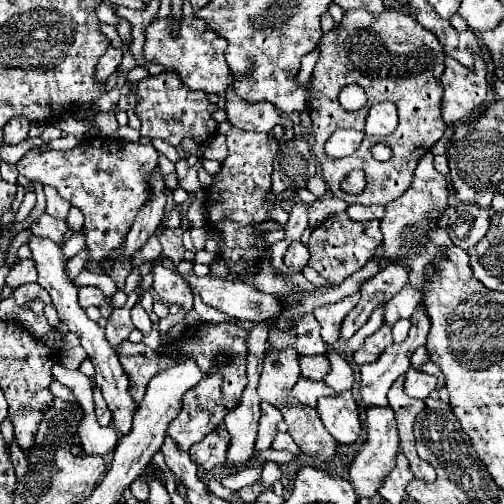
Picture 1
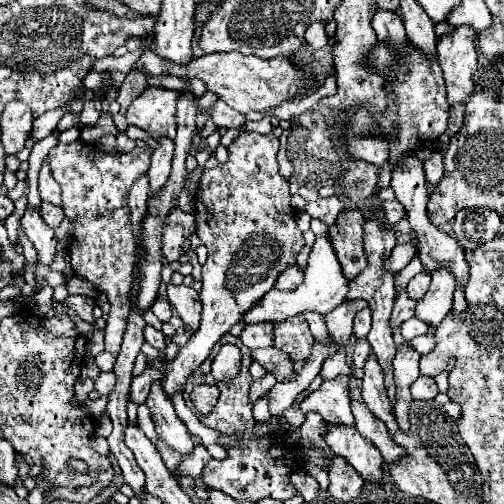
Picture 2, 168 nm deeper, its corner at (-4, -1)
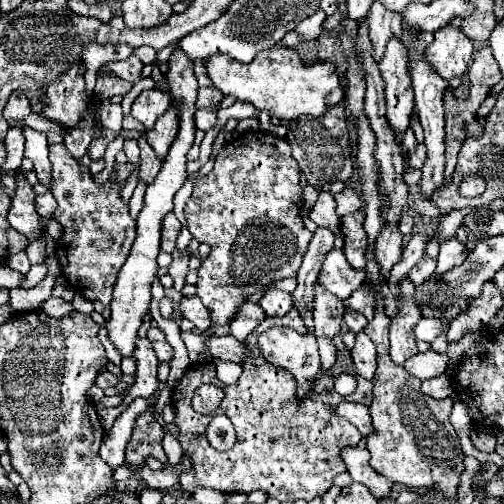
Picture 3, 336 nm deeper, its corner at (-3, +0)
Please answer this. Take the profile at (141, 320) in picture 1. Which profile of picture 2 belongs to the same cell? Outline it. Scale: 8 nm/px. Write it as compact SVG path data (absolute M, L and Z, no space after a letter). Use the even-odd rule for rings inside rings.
M146 326L146 330L144 330L144 338L146 338L146 342L148 344L152 344L156 350L164 350L166 348L166 338L164 338L164 334L160 332L160 330L156 330L156 328L152 328L152 326Z

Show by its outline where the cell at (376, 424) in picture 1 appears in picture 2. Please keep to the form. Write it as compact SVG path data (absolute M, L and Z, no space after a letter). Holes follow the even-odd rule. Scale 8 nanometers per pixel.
M370 354L366 358L366 364L364 364L362 400L368 406L368 410L388 426L390 434L392 434L392 430L398 428L398 422L396 422L396 418L392 414L392 406L388 402L386 388L384 388L384 370L380 368L374 354Z

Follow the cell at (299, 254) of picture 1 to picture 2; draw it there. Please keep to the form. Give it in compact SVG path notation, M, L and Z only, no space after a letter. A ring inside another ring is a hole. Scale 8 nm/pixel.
M288 266L288 270L280 274L280 278L276 280L274 288L276 290L296 290L302 280L304 280L304 272L298 266Z

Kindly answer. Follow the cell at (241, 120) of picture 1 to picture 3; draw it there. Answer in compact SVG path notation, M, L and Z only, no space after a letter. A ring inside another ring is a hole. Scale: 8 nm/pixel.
M207 107L207 109L197 109L195 113L195 125L201 131L209 131L217 125L217 109L215 107Z

